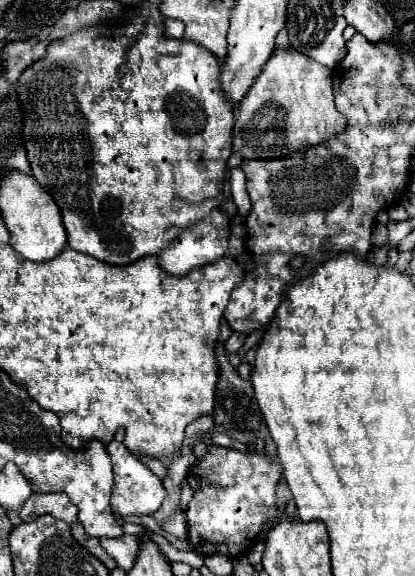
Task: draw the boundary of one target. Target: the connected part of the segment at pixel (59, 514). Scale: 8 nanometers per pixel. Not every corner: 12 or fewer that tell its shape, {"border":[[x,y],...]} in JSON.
{"border":[[62,492],[32,494],[20,518],[32,522],[52,514],[78,522],[78,508]]}

